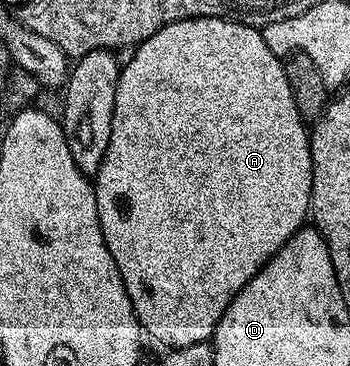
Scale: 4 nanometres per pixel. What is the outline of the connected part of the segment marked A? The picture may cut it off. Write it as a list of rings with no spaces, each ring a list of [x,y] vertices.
[[[188,18],[167,24],[147,40],[140,42],[129,59],[124,59],[121,75],[115,88],[115,108],[111,120],[111,140],[107,144],[107,156],[95,175],[97,207],[103,240],[123,276],[127,296],[135,308],[135,316],[141,322],[144,333],[149,334],[165,348],[178,350],[191,344],[209,342],[215,328],[227,312],[231,300],[258,274],[275,252],[306,225],[311,214],[309,193],[313,183],[313,161],[309,147],[310,131],[306,119],[301,117],[291,92],[291,84],[285,75],[285,63],[263,40],[260,29],[226,18]]]

